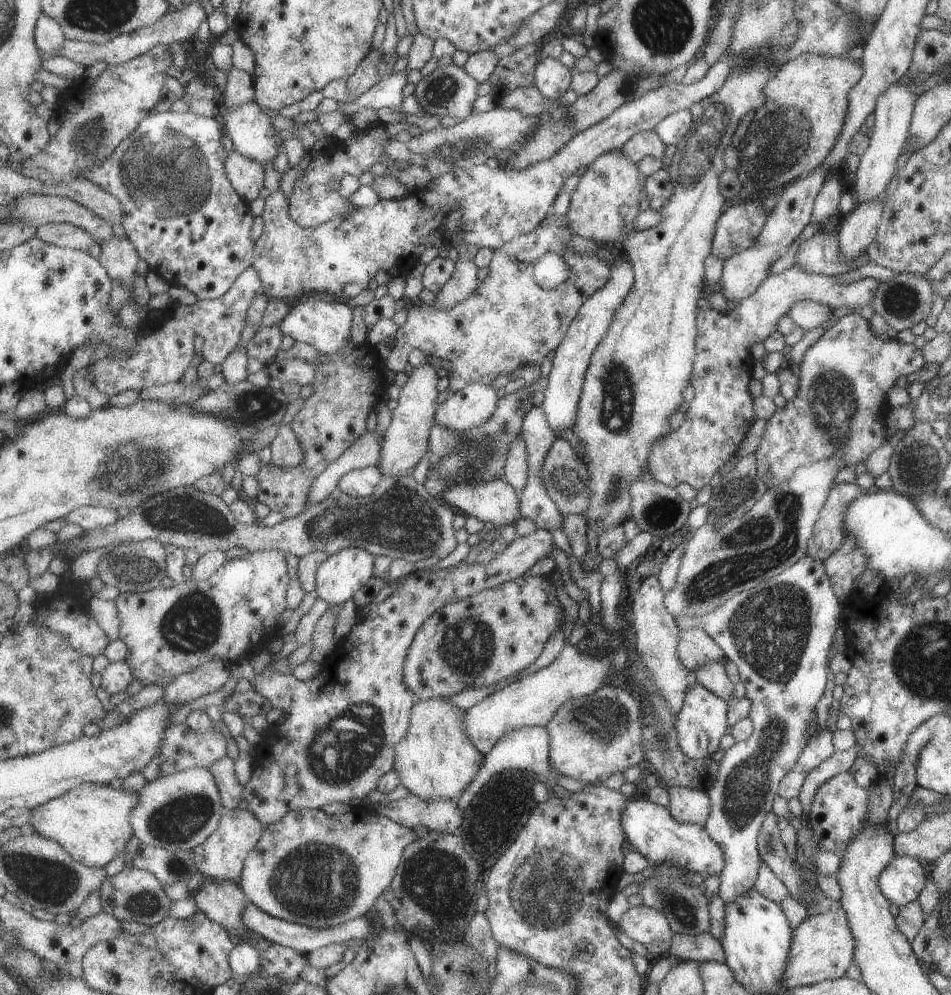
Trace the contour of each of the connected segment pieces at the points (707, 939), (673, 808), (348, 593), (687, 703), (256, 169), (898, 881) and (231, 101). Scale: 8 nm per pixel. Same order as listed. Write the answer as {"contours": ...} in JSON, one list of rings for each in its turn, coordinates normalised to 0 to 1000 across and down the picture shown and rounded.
{"contours":[[[[746,936],[732,940],[712,938],[703,954],[703,963],[714,966],[732,966],[733,968],[762,968],[761,955],[757,947]]],[[[702,791],[700,813],[713,827],[739,829],[744,824],[748,806],[743,792]]],[[[365,550],[338,567],[332,579],[332,596],[347,608],[371,601],[394,577],[393,557],[377,550]]],[[[735,686],[722,689],[719,706],[716,709],[714,720],[711,722],[709,733],[715,753],[725,762],[738,763],[748,760],[754,754],[754,750],[756,750],[754,746],[764,730],[762,716],[764,716],[764,708],[758,701],[750,697]]],[[[249,151],[241,154],[238,163],[241,181],[252,196],[264,205],[279,189],[279,167]]],[[[939,860],[924,882],[926,898],[943,911],[962,906],[971,893],[973,874],[960,861]]],[[[245,66],[229,102],[239,108],[252,108],[269,101],[269,86],[265,74]]]]}

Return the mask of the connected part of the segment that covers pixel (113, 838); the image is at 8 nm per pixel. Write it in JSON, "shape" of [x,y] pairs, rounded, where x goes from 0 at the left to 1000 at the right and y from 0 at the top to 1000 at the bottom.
{"shape":[[[87,787],[60,802],[41,809],[38,813],[35,812],[30,827],[35,830],[37,836],[50,843],[63,846],[79,864],[93,871],[110,871],[125,856],[131,854],[134,846],[142,840],[137,820],[138,815],[143,813],[146,805],[147,799],[145,796],[129,796],[128,793],[121,794],[121,792],[117,792],[114,789]]]}

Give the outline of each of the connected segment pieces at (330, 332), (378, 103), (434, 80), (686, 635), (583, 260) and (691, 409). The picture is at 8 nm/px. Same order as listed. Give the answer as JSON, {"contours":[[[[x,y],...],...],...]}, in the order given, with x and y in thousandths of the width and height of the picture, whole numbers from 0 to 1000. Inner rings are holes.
{"contours":[[[[327,295],[308,305],[307,309],[293,328],[299,337],[308,338],[311,343],[326,346],[343,357],[353,355],[367,344],[373,314],[364,304]]],[[[428,68],[424,71],[413,72],[392,88],[389,88],[384,94],[375,97],[370,104],[360,106],[359,111],[366,116],[370,116],[384,108],[392,108],[396,111],[409,108],[424,112],[424,90],[426,90],[428,80],[430,80],[430,71]]],[[[474,64],[460,67],[454,73],[447,75],[436,85],[436,95],[451,116],[474,117],[481,121],[489,121],[497,115],[497,103],[504,98],[502,88],[504,81],[497,78],[486,66]]],[[[715,632],[712,655],[726,678],[733,670],[761,661],[758,650],[737,632]]],[[[580,213],[559,234],[542,238],[530,248],[522,250],[514,265],[515,274],[504,284],[499,295],[474,311],[461,311],[453,305],[433,304],[429,308],[428,322],[415,335],[414,351],[406,364],[407,369],[416,377],[424,375],[430,364],[430,356],[438,351],[450,357],[470,361],[476,366],[476,378],[472,382],[472,391],[479,395],[497,385],[519,386],[525,376],[531,374],[536,376],[539,372],[550,372],[554,368],[569,366],[569,362],[579,352],[585,352],[592,340],[596,338],[597,328],[605,322],[610,308],[618,302],[618,297],[636,287],[642,274],[642,268],[630,257],[597,252],[595,242],[598,242],[601,237],[597,227],[592,217]],[[573,254],[589,254],[599,273],[590,287],[584,291],[572,290],[563,281],[563,264]]],[[[833,266],[820,275],[804,278],[785,299],[776,304],[773,312],[763,315],[748,310],[734,313],[733,356],[726,379],[731,398],[725,402],[721,418],[712,432],[705,433],[683,451],[683,477],[707,491],[722,486],[733,493],[741,488],[749,482],[752,472],[773,457],[775,446],[781,442],[792,422],[792,406],[785,394],[790,380],[790,358],[785,350],[813,336],[818,320],[826,316],[835,304],[851,301],[876,311],[914,308],[924,285],[925,281],[914,278],[883,284],[876,276],[850,274],[840,266]]]]}

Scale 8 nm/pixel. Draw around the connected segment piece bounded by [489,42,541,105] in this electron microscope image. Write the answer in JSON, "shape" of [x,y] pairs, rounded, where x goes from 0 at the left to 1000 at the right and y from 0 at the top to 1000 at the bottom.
{"shape":[[[559,42],[543,49],[540,53],[525,58],[522,70],[515,76],[517,84],[515,96],[524,106],[537,91],[564,84],[564,68],[568,61],[568,42]]]}

